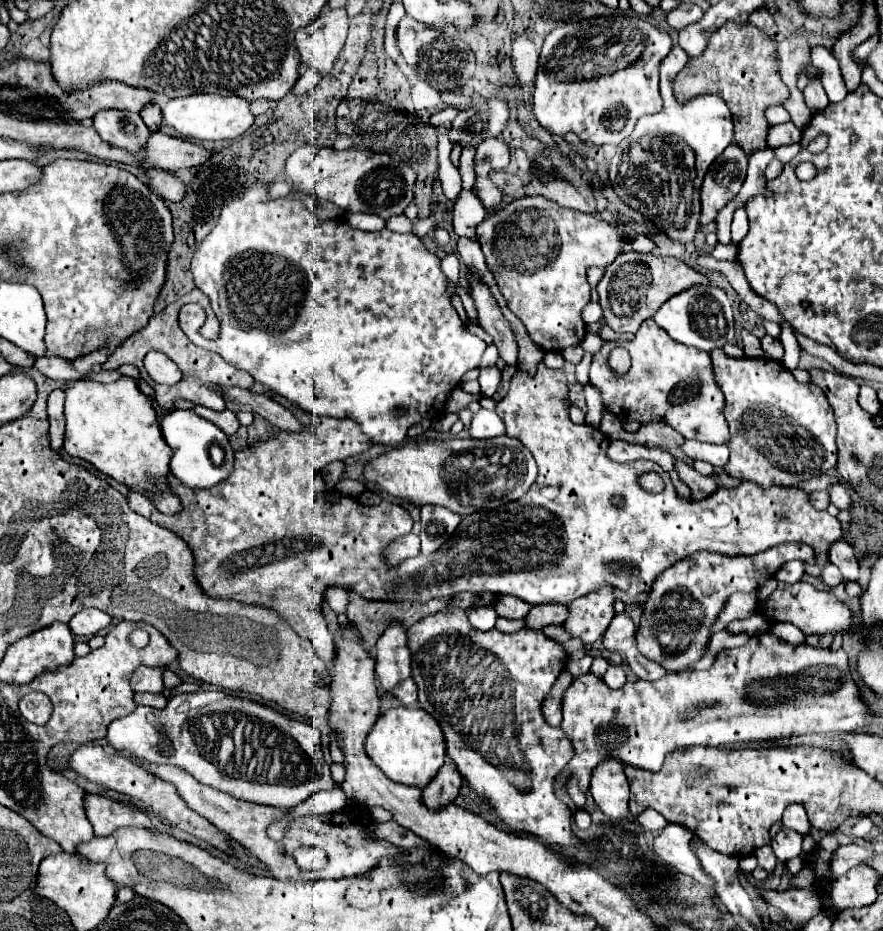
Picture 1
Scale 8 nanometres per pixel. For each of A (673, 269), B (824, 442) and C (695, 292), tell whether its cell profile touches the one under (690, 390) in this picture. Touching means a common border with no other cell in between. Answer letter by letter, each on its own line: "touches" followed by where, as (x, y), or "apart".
A: touches (643, 321)
B: touches (723, 395)
C: touches (677, 341)

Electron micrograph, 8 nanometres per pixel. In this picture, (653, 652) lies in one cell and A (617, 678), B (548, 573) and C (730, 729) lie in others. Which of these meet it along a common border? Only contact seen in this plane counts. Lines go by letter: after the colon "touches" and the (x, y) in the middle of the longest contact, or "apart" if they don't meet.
A: apart
B: touches (734, 555)
C: touches (679, 672)

